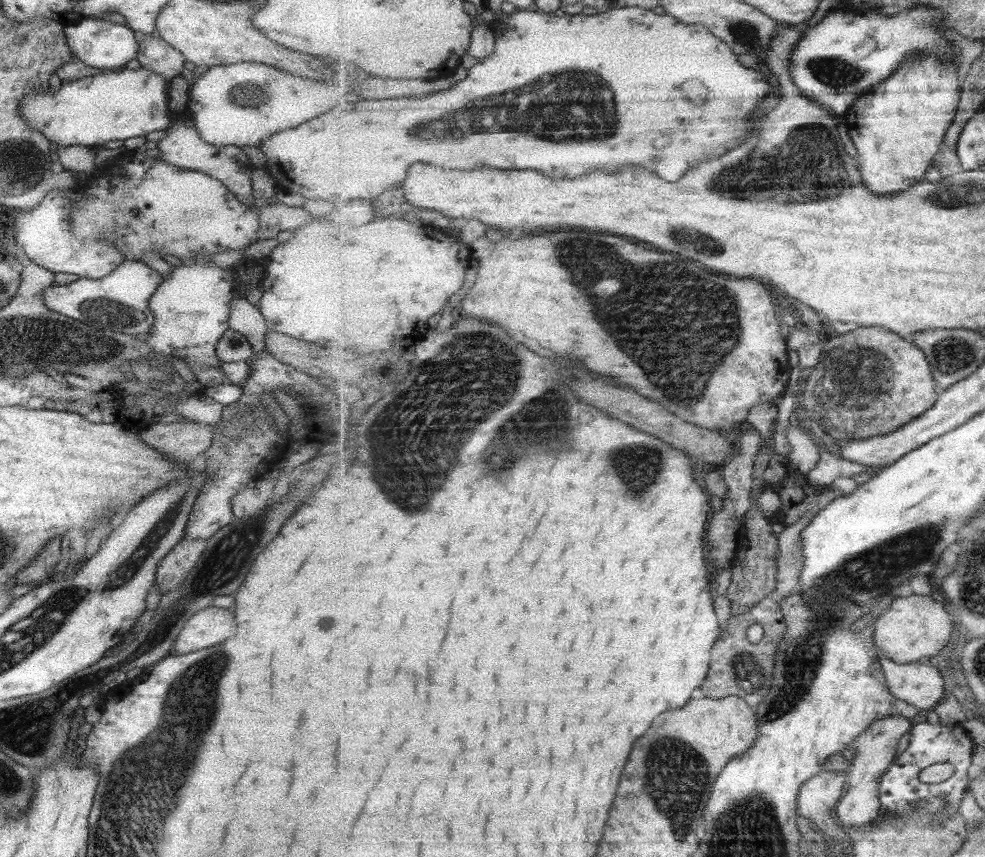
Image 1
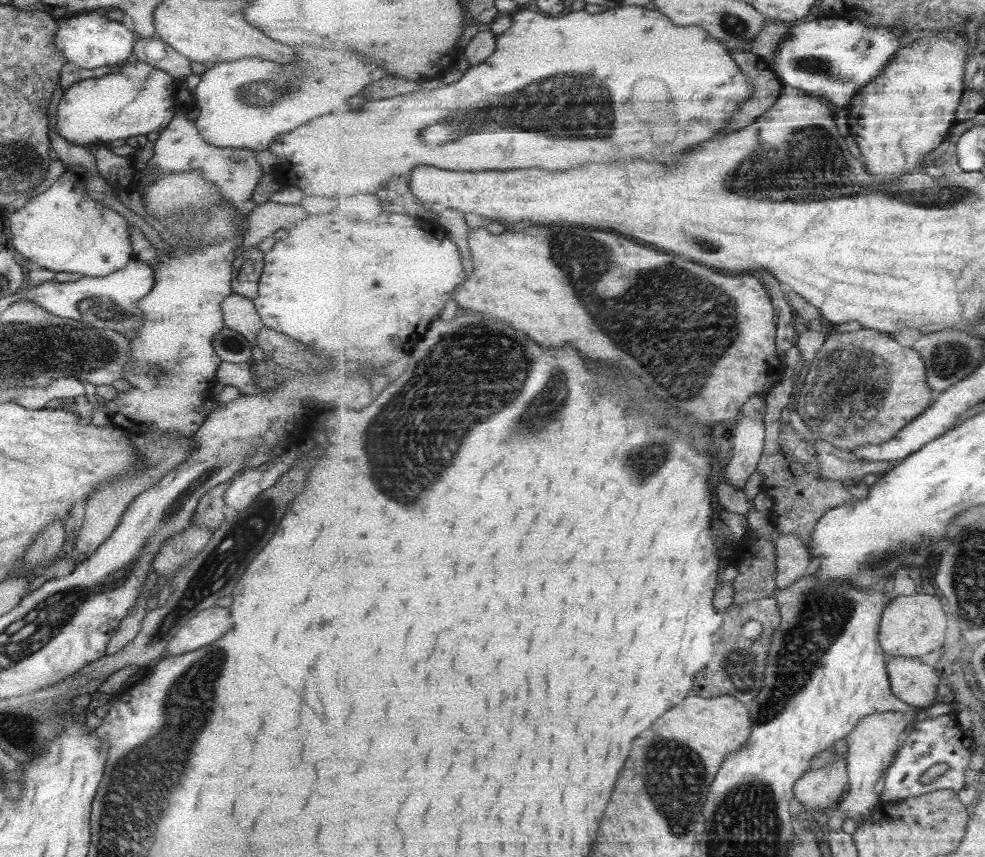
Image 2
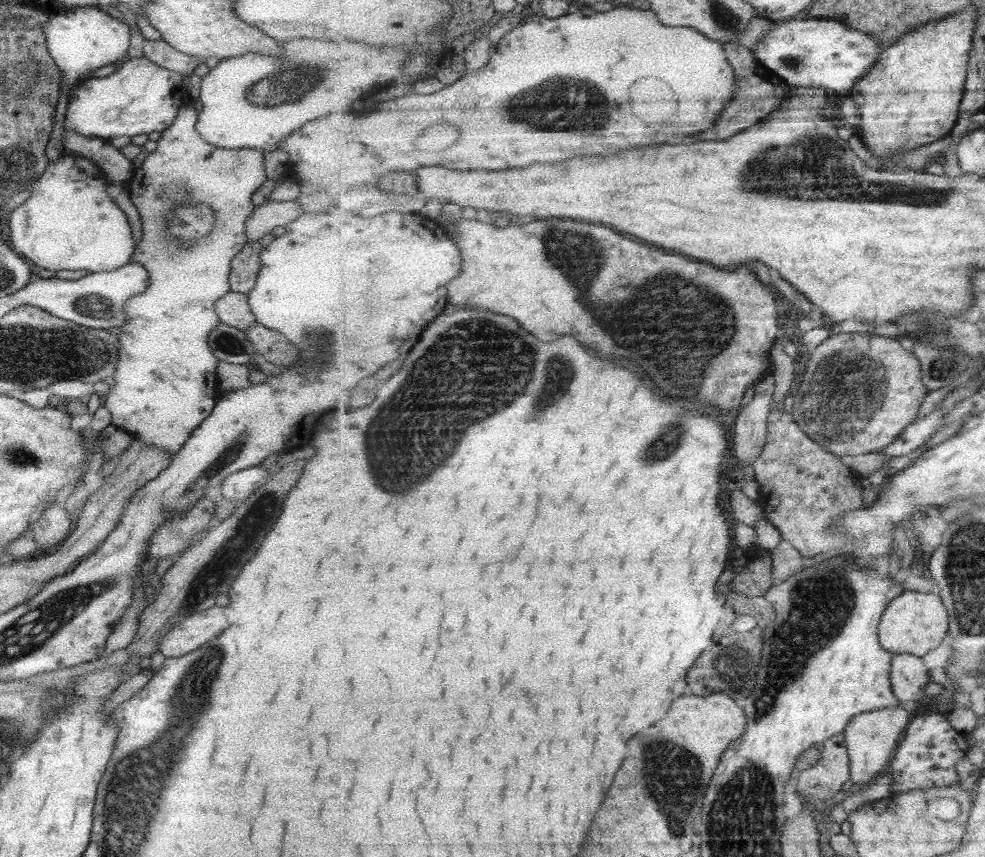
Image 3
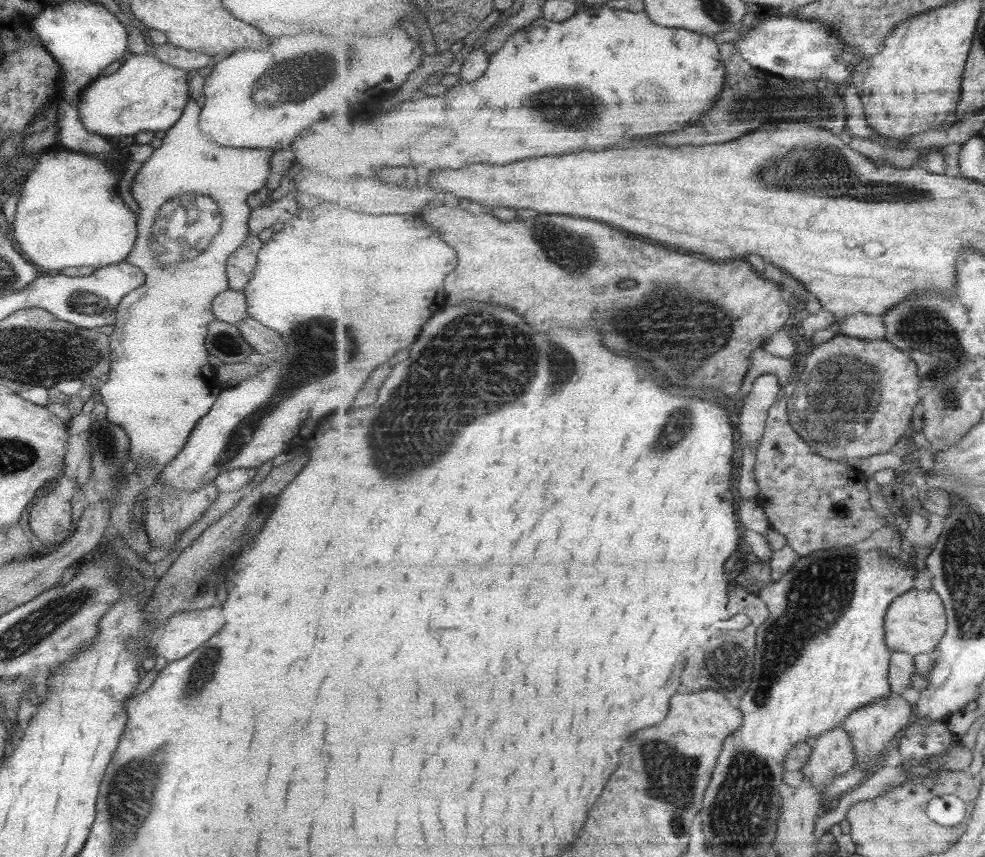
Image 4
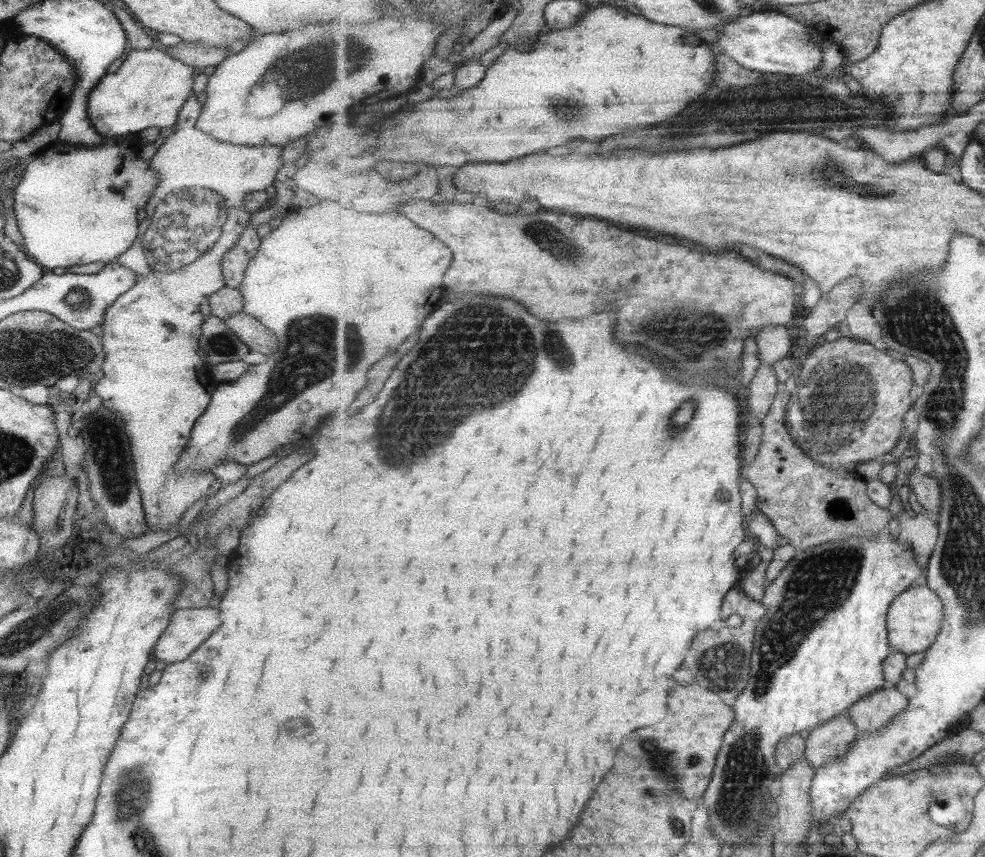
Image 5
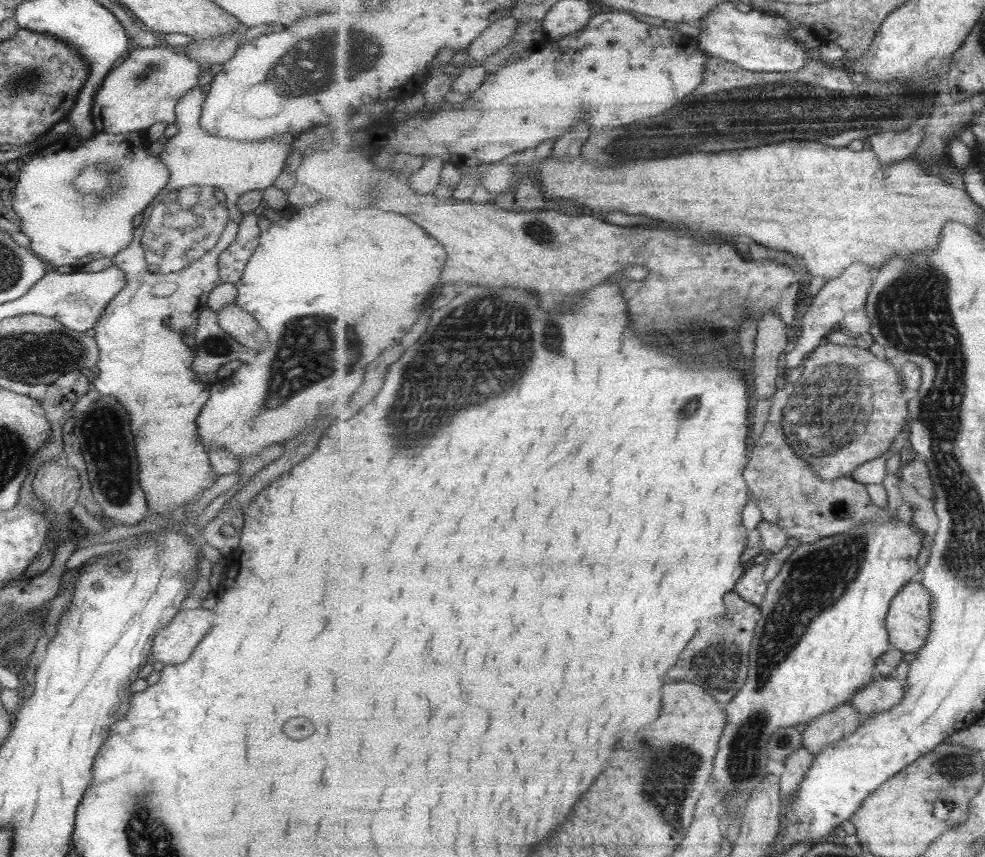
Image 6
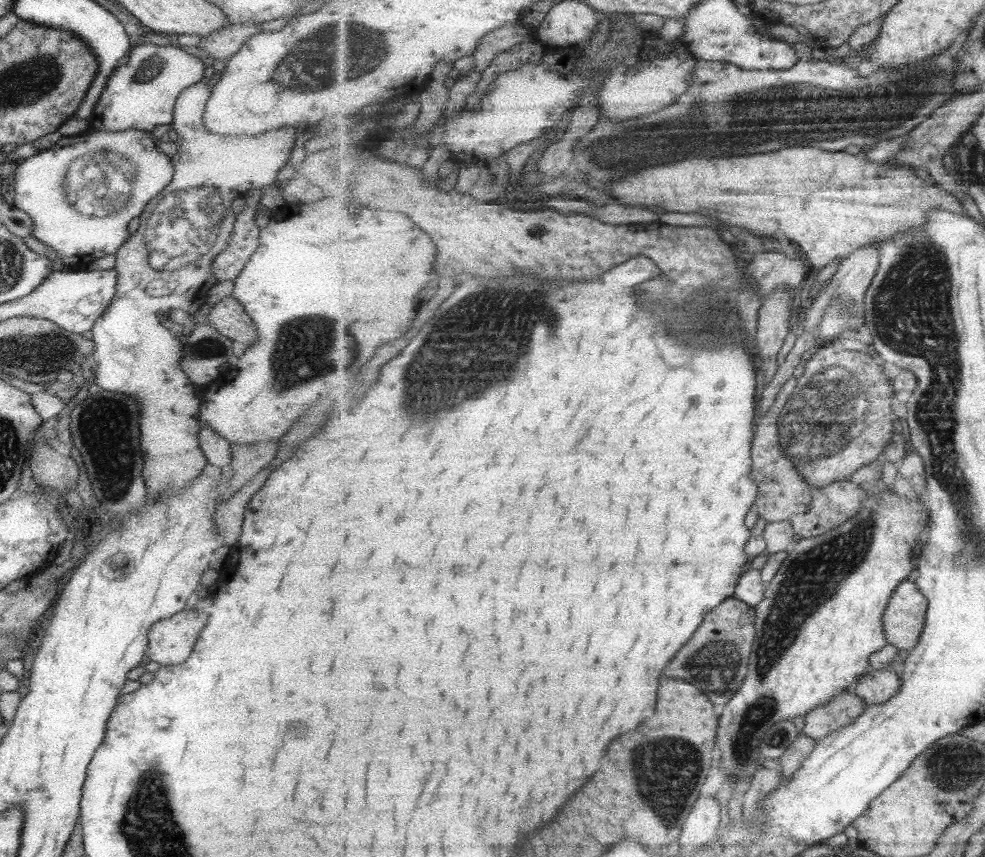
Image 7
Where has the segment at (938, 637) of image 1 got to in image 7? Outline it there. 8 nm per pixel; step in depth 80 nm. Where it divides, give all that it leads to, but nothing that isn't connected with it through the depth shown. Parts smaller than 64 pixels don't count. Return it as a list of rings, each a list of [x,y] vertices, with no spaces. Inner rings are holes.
[[[914,578],[903,581],[883,615],[887,642],[901,650],[913,650],[923,635],[929,606]]]

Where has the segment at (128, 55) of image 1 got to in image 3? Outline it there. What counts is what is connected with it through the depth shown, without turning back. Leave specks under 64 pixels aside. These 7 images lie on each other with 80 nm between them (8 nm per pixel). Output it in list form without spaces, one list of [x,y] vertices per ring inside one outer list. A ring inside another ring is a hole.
[[[89,6],[67,12],[52,12],[47,18],[47,23],[43,25],[43,34],[47,52],[59,70],[58,92],[64,88],[67,95],[89,78],[89,72],[111,62],[126,59],[130,46],[129,28],[124,21],[111,18],[105,12]]]

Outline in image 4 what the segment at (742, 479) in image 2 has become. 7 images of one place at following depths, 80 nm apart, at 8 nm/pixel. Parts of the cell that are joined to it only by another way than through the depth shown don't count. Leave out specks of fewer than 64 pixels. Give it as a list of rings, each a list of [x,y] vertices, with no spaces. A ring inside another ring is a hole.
[[[762,374],[755,379],[752,391],[744,400],[738,430],[744,448],[760,447],[770,408],[777,402],[777,396],[783,387],[782,376]]]

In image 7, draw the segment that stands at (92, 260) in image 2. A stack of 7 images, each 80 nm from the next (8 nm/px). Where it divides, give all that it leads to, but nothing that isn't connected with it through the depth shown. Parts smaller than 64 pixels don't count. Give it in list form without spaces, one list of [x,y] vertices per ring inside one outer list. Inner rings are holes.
[[[130,128],[125,132],[95,132],[93,140],[87,136],[63,136],[51,148],[23,160],[14,172],[13,195],[9,197],[11,204],[31,219],[30,236],[55,252],[63,264],[69,264],[69,258],[75,258],[71,264],[77,264],[77,258],[89,262],[103,255],[114,255],[128,238],[129,220],[139,216],[145,204],[169,184],[174,173],[169,157],[159,151],[147,131]]]

